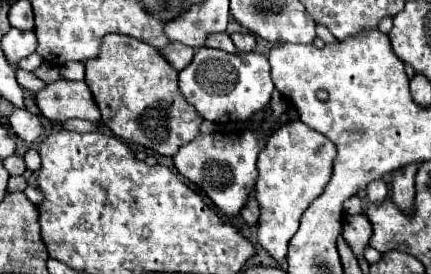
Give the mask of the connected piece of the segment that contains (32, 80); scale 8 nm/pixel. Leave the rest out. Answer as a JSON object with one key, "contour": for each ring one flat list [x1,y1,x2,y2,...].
{"contour":[[16,67,16,79,18,79,18,83,20,83,26,91,30,91,30,93,36,93,36,91,40,91,40,89,44,87,44,81,40,81,34,73,24,71,24,69,20,69,20,67]]}

